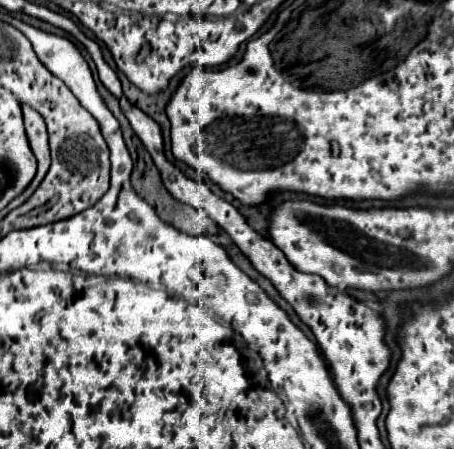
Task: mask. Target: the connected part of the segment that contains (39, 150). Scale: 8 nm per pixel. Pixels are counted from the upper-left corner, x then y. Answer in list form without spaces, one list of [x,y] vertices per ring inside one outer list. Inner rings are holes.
[[[21,105],[23,109],[23,117],[25,117],[25,131],[27,131],[27,137],[29,137],[29,143],[31,143],[31,149],[37,157],[37,175],[33,179],[33,183],[29,185],[29,189],[25,191],[27,195],[33,193],[37,189],[37,185],[43,181],[43,177],[47,175],[49,171],[49,145],[47,145],[47,129],[45,129],[45,121],[43,117],[29,105]]]

